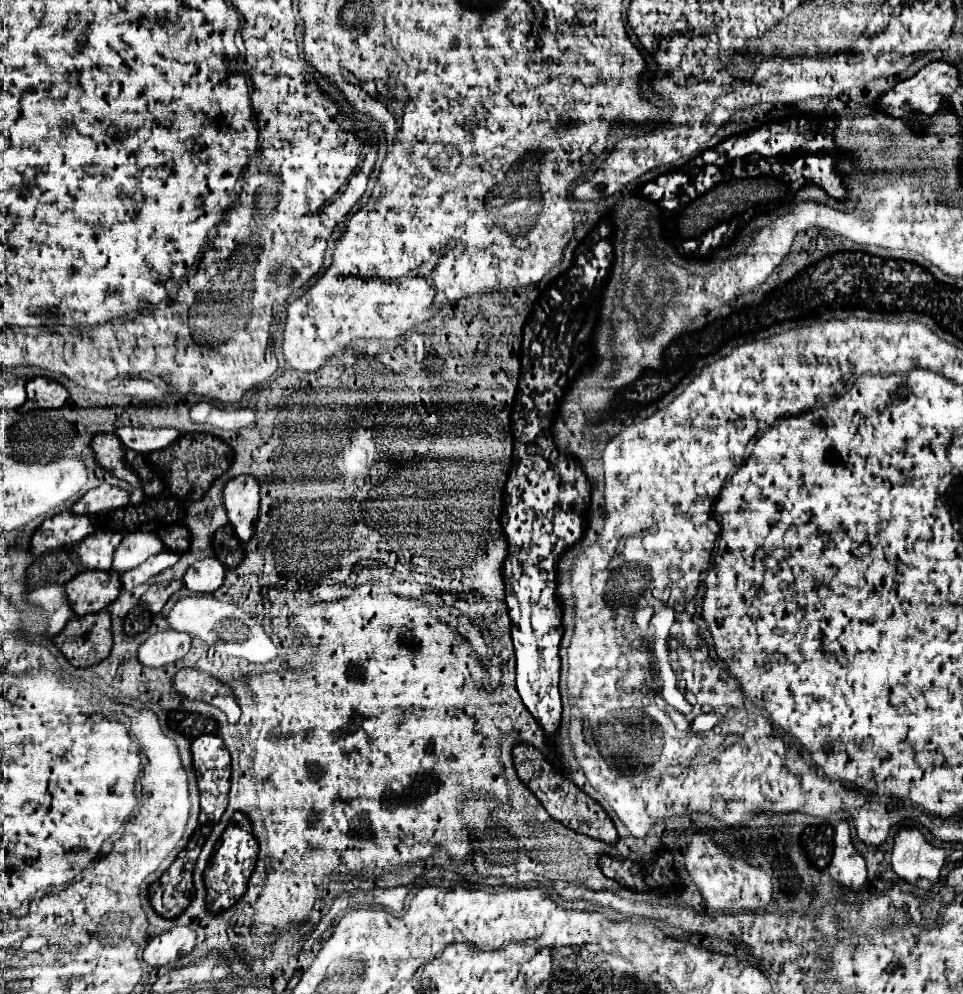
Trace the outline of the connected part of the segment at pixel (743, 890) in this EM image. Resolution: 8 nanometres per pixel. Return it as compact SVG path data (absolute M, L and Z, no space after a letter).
M695 832L687 854L685 854L685 868L691 874L693 882L697 884L701 896L705 898L709 908L751 908L759 910L765 908L771 900L771 880L769 874L763 872L759 866L751 866L747 860L735 858L729 850L715 844L709 832Z

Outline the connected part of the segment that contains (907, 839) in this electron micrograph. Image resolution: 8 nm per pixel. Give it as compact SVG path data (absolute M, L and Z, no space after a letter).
M909 826L895 834L891 866L905 882L929 890L939 880L945 856L945 848L929 844L925 836L921 836L919 828Z

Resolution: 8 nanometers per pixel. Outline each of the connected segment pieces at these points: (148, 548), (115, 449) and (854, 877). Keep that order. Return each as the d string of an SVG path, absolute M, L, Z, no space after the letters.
M131 532L123 538L121 546L113 558L113 570L127 572L139 564L143 564L149 556L163 552L165 546L155 532Z
M113 432L109 434L97 434L91 442L91 448L97 454L97 462L99 466L107 468L113 476L129 482L133 486L131 492L131 502L137 504L143 498L143 488L141 488L141 480L139 476L125 464L125 448L121 444L121 440L117 440L117 436Z
M847 822L837 824L837 840L833 846L829 874L837 884L851 886L855 890L867 882L865 860L853 846L853 838L851 838L851 830Z

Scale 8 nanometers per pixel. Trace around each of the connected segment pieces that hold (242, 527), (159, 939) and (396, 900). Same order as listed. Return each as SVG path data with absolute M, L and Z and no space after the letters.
M235 476L227 482L223 498L239 540L249 542L255 534L255 518L259 516L259 480L255 476Z
M175 926L167 932L157 934L143 950L143 958L149 966L161 968L165 964L177 962L183 954L191 952L193 946L195 946L195 932L189 926Z
M395 886L395 888L387 888L387 890L377 888L371 894L373 894L373 904L385 906L393 912L401 912L407 892L409 892L409 886Z

